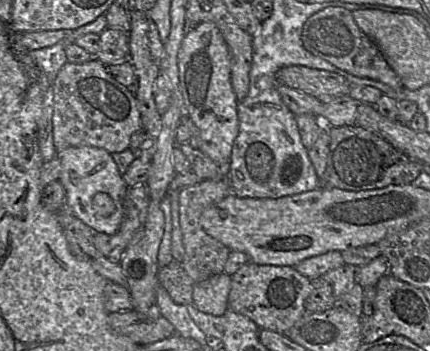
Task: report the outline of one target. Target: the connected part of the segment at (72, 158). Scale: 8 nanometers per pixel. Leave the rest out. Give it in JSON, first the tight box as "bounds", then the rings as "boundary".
{"bounds":[57,147,126,235],"boundary":[[[69,147],[57,153],[61,163],[59,181],[65,188],[65,208],[87,226],[107,235],[115,234],[125,214],[126,182],[112,155],[101,148]]]}

